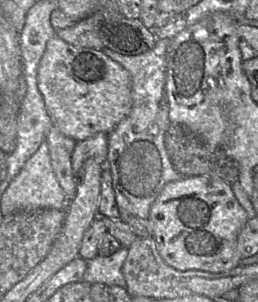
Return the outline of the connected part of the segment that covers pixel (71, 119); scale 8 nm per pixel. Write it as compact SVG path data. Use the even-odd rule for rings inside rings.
M56 35L47 41L37 71L37 86L53 126L76 142L91 138L98 133L110 133L129 115L132 107L131 77L125 68L102 51L75 47Z

